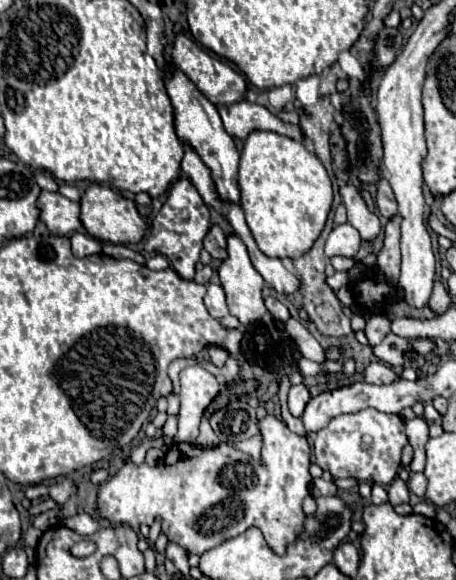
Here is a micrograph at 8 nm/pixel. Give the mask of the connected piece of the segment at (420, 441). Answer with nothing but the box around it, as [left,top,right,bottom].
[405,418,429,472]

